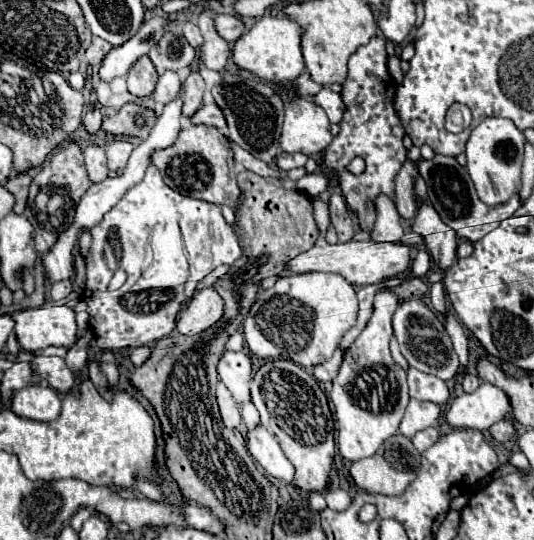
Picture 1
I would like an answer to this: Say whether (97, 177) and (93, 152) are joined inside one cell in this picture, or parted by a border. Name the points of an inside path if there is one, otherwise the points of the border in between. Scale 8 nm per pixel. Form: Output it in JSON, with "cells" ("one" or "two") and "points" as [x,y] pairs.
{"cells":"one","points":[[96,165]]}

